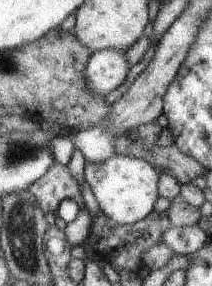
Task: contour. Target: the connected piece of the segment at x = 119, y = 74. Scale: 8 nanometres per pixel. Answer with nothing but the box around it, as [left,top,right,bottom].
[86,48,131,95]

